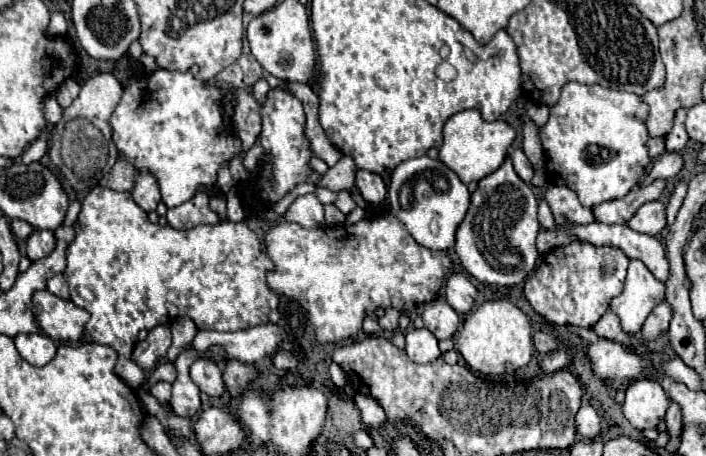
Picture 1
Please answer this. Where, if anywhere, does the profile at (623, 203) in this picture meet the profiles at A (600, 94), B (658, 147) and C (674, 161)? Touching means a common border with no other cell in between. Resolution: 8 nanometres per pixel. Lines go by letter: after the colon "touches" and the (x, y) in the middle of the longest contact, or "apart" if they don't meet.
A: touches (616, 198)
B: apart
C: touches (653, 181)

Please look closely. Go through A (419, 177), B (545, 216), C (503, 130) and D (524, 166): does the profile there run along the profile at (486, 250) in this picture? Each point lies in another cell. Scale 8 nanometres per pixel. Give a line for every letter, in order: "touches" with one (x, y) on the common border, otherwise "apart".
A: touches (462, 220)
B: touches (537, 212)
C: touches (495, 169)
D: touches (516, 172)

